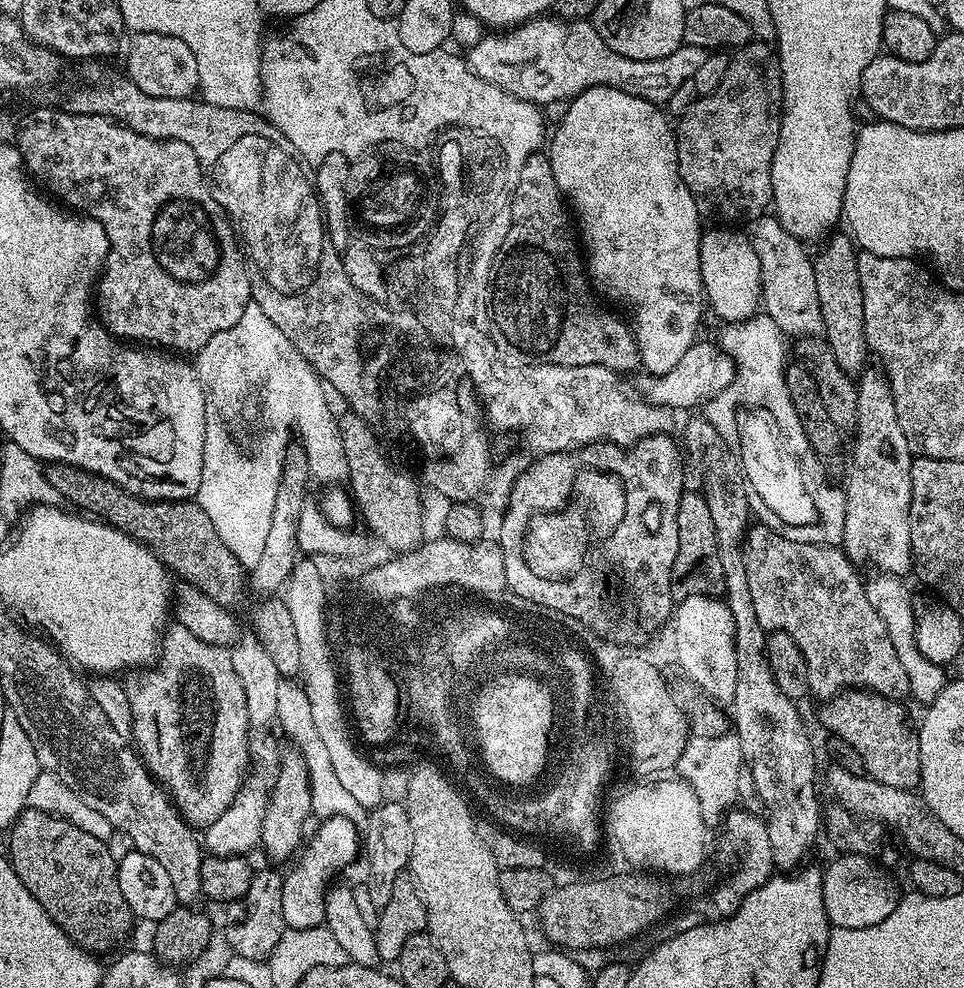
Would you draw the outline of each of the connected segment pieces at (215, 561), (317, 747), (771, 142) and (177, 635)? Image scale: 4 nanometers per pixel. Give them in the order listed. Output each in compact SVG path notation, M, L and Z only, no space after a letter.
M52 462L47 465L46 473L50 486L56 488L64 500L68 499L73 509L99 518L122 530L127 536L133 536L139 544L151 548L165 568L175 575L177 572L184 576L180 578L200 588L214 602L232 610L243 598L246 569L240 565L238 558L234 558L234 554L230 554L226 542L218 538L214 522L210 522L206 510L202 510L195 499L144 500L118 486L118 482L110 482L110 478L102 478L102 474L94 474L73 464Z
M282 680L277 693L277 723L279 727L290 736L291 740L299 747L299 755L302 756L307 766L308 779L311 782L311 806L312 813L319 819L332 816L342 816L351 820L357 826L362 826L367 820L367 809L358 805L353 797L344 789L338 777L335 775L334 766L330 763L330 754L326 746L322 745L314 727L314 718L311 717L310 702L304 688L294 680Z
M753 42L750 44L744 45L743 48L735 49L731 53L728 69L726 70L726 75L723 78L723 81L719 83L718 90L712 92L708 96L699 97L695 103L691 105L680 117L679 124L676 124L676 153L678 154L678 170L679 174L682 176L683 182L686 184L687 188L691 192L691 197L694 198L695 205L698 206L698 210L701 214L701 217L705 219L708 218L718 218L720 222L730 222L726 220L748 220L747 222L755 222L760 219L761 216L765 215L769 211L770 205L772 203L772 163L774 162L774 154L776 153L776 147L778 146L778 138L780 137L780 114L784 107L784 83L782 82L782 70L780 69L780 58L777 52L777 49L773 47L771 43L768 42Z
M172 622L164 629L162 643L160 646L160 655L156 657L151 666L145 667L143 670L137 671L132 681L127 681L128 697L130 698L130 710L132 711L132 730L131 735L135 745L138 747L139 755L145 764L155 774L156 778L166 785L166 791L173 804L176 805L181 816L188 821L189 824L197 829L204 830L209 824L223 813L232 802L235 795L238 794L240 784L243 783L246 773L250 767L249 761L249 720L247 714L246 694L243 692L242 682L239 681L238 674L234 670L234 662L232 661L232 653L227 647L211 645L210 642L204 642L197 635L192 634L186 626Z

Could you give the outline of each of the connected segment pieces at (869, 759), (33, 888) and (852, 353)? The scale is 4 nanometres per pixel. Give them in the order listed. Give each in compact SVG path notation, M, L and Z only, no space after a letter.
M845 690L819 705L820 720L829 728L827 731L831 735L850 742L850 746L858 750L867 775L874 777L878 782L886 782L886 786L912 790L920 782L920 737L914 724L908 721L908 712L904 706L901 701L891 700L876 692Z
M28 806L11 825L7 855L12 862L12 869L18 878L34 894L34 898L50 914L50 918L59 928L71 938L79 948L85 948L93 954L100 954L103 948L108 948L128 928L128 923L134 920L130 906L122 896L118 886L117 857L112 857L111 847L107 843L86 830L72 824L71 819L57 816L53 812L46 812L43 808Z
M829 235L823 245L825 248L820 253L815 253L812 262L814 283L818 285L818 306L822 306L822 339L830 346L830 354L838 358L838 366L842 366L848 376L856 378L870 364L862 310L862 282L858 278L858 249L851 235L836 235Z

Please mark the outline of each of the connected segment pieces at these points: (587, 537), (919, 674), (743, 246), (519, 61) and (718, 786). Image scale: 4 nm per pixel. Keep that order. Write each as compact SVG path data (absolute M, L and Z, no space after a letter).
M588 468L575 477L574 499L567 510L559 514L534 515L529 522L523 558L533 576L557 580L579 573L594 530L612 535L613 530L624 522L624 511L630 501L624 492L624 484L619 476L596 468Z
M872 574L872 577L867 577L864 589L866 590L866 598L870 598L870 606L874 606L874 610L878 610L878 618L882 618L882 622L886 622L888 627L888 633L890 634L890 642L894 642L894 650L898 650L898 662L902 662L902 667L906 669L906 678L908 679L908 690L911 699L916 699L920 706L927 706L932 703L934 698L938 698L938 694L943 690L946 683L946 675L944 676L945 669L941 665L930 662L920 653L918 646L916 645L916 622L914 619L914 603L912 604L912 596L908 593L908 588L904 585L905 581L898 576L889 576L887 574Z
M720 226L718 230L708 229L701 235L699 264L702 270L704 293L709 307L722 318L725 323L736 323L748 320L755 315L762 300L761 267L758 254L755 253L751 239L736 230L728 230L726 226Z
M533 18L511 30L500 30L491 36L485 34L473 48L467 49L466 63L474 74L483 80L496 84L503 90L522 98L526 102L537 106L553 104L555 100L571 101L571 96L580 96L591 88L613 88L621 92L621 97L631 98L636 102L647 102L657 106L667 105L668 100L678 90L678 86L689 83L694 74L706 62L709 53L703 48L684 44L674 54L666 54L666 58L653 60L639 60L626 58L618 54L618 50L610 50L606 42L602 42L602 34L598 34L595 23L586 20L562 20L551 18Z
M729 732L716 738L690 736L682 754L679 755L675 771L692 789L700 804L701 814L708 824L716 823L739 799L738 773L744 766L741 740Z

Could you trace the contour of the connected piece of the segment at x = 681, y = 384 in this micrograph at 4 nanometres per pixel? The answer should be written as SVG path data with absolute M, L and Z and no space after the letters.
M697 342L686 350L686 355L670 370L661 376L651 374L641 375L639 395L649 400L651 404L660 404L669 410L676 408L692 408L695 404L707 405L720 392L728 389L736 376L736 365L733 360L720 349L719 343L703 344Z

